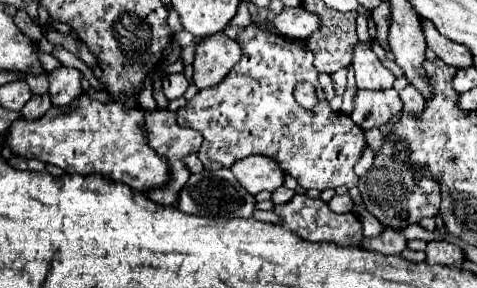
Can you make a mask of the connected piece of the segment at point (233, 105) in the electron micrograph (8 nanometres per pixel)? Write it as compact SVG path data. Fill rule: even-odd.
M254 24L246 26L236 42L242 46L242 58L230 74L220 84L200 90L176 110L180 126L194 128L204 136L202 148L198 150L204 170L230 168L240 158L262 154L274 158L304 190L346 186L354 204L362 206L358 176L352 168L368 146L366 136L350 116L330 110L318 84L312 52L306 46L288 44ZM298 82L310 82L318 90L318 104L312 110L302 108L294 100Z

